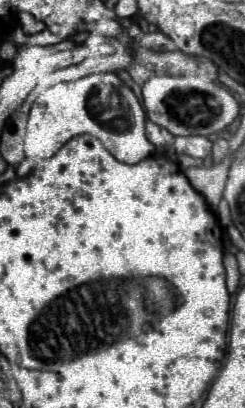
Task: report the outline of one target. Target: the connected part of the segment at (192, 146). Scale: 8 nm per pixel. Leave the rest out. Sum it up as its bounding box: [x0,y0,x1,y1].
[174,136,212,158]

